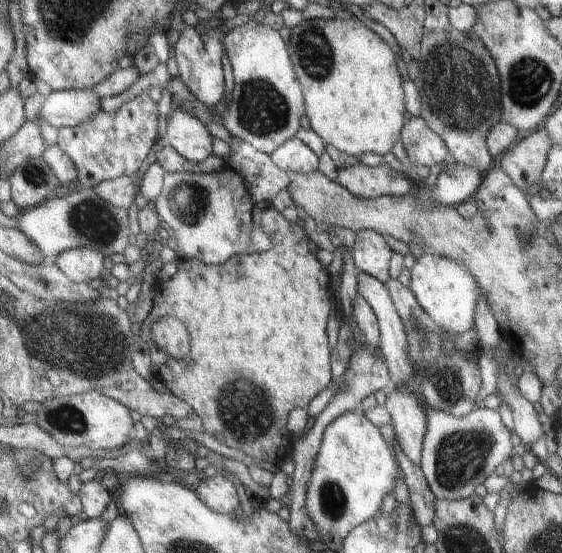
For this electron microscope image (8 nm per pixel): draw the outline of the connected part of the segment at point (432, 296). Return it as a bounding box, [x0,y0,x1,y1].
[406,253,481,332]

